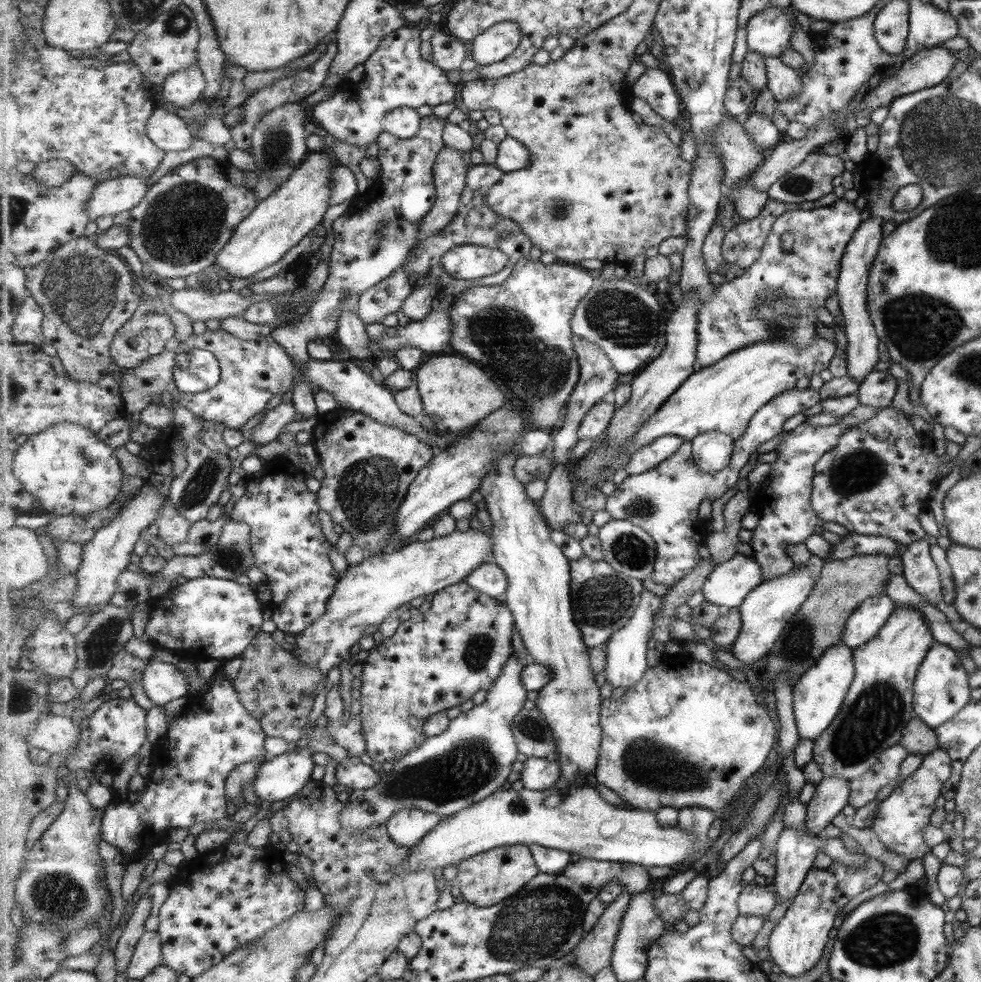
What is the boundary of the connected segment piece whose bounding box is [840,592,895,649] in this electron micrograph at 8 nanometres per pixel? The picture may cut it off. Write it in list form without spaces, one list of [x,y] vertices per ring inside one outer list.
[[[884,593],[870,596],[848,617],[840,642],[851,649],[872,640],[893,614],[895,605]]]

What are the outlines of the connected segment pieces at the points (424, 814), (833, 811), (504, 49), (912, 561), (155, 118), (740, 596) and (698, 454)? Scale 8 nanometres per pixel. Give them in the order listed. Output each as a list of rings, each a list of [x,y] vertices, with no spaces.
[[[402,808],[386,825],[393,842],[403,848],[412,848],[416,847],[443,818],[420,808]]]
[[[827,776],[814,785],[814,793],[805,805],[805,830],[813,837],[837,816],[845,804],[848,804],[849,780],[840,776]]]
[[[517,22],[495,24],[489,31],[469,43],[469,55],[479,66],[502,62],[521,45],[521,28]]]
[[[925,537],[903,548],[899,556],[901,576],[909,588],[920,594],[929,604],[941,602],[941,585],[937,577],[937,569],[929,554],[932,541]]]
[[[162,105],[156,107],[149,119],[147,132],[152,142],[167,152],[183,152],[193,144],[192,130],[181,116],[167,112]]]
[[[737,553],[731,560],[714,567],[714,571],[708,576],[702,592],[705,600],[717,606],[728,606],[731,610],[740,607],[744,603],[745,597],[763,582],[763,571],[755,556],[744,556]]]
[[[712,430],[692,440],[696,465],[707,475],[725,471],[734,454],[734,438]]]

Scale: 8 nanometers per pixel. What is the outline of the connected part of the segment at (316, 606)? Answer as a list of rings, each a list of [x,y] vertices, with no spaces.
[[[279,457],[250,476],[246,484],[245,494],[235,502],[232,508],[231,519],[235,522],[247,524],[252,529],[251,550],[255,556],[255,563],[265,576],[265,582],[271,592],[272,601],[268,607],[271,619],[276,623],[279,631],[283,631],[290,639],[305,632],[313,622],[317,622],[325,615],[328,600],[340,582],[341,573],[334,567],[331,552],[331,544],[323,534],[323,528],[319,524],[319,497],[317,493],[309,492],[305,484],[306,474],[295,467],[292,462],[284,457]]]

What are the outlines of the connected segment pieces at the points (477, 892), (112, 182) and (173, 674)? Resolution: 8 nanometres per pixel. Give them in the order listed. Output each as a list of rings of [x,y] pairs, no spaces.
[[[515,844],[494,848],[489,852],[482,852],[473,858],[463,860],[458,864],[456,884],[461,889],[461,895],[465,901],[486,907],[499,904],[502,900],[513,896],[540,873],[532,848],[523,844]]]
[[[131,175],[99,182],[88,202],[88,211],[92,220],[133,210],[143,202],[150,187],[147,178]]]
[[[151,661],[144,672],[144,685],[149,698],[157,706],[165,706],[192,693],[191,680],[177,665]]]

